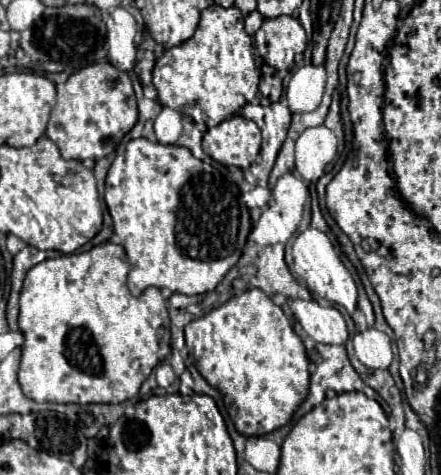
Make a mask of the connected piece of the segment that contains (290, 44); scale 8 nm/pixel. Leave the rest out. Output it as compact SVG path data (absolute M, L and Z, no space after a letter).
M293 17L265 19L253 39L263 61L277 71L289 71L295 54L303 52L308 44L306 32Z

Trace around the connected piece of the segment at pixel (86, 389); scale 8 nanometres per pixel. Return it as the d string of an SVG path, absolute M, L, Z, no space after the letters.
M105 241L83 253L45 259L27 273L19 301L19 327L25 337L19 383L29 399L37 403L123 403L139 393L141 383L171 349L169 315L159 289L150 287L139 297L129 293L127 271L123 247Z

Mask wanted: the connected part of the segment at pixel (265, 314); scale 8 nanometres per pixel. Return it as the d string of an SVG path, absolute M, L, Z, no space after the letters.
M249 289L231 297L211 313L189 323L184 335L186 345L193 351L197 371L211 387L221 391L231 421L245 437L267 435L283 427L309 393L309 357L305 353L303 341L293 331L283 309L259 289Z

